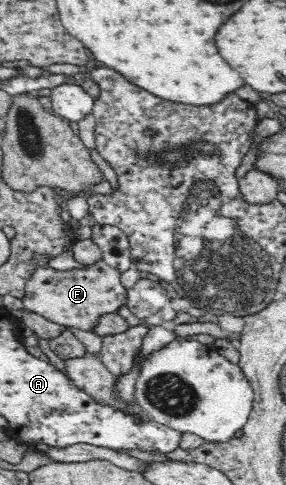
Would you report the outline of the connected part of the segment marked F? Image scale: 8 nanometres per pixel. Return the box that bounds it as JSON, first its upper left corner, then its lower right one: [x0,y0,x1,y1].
[22,260,127,331]

